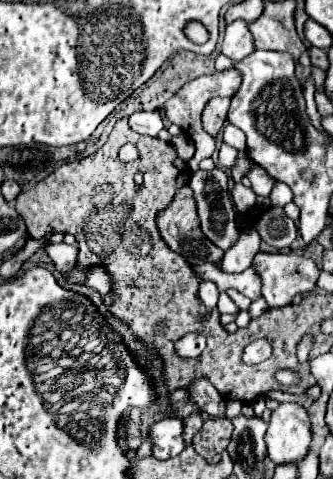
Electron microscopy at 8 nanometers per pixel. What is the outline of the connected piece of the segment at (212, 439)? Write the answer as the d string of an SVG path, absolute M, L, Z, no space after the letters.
M208 420L204 422L202 430L196 436L198 440L194 440L194 450L208 462L220 462L222 452L226 448L212 448L212 446L228 446L232 426L228 420Z

